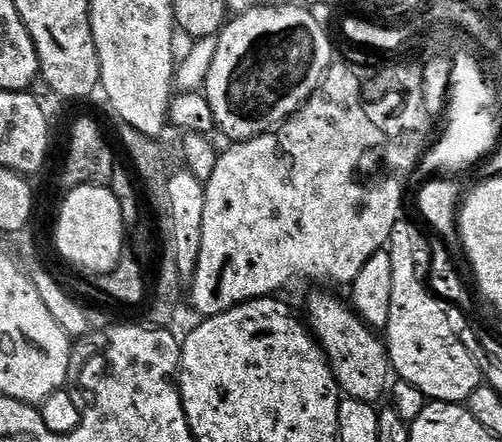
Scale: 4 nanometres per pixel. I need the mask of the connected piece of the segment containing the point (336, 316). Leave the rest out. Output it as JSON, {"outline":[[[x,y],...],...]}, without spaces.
{"outline":[[[318,293],[311,299],[310,321],[313,336],[323,354],[332,362],[341,392],[356,401],[377,402],[377,397],[385,389],[387,392],[388,382],[392,377],[390,358],[383,338],[371,329],[347,302],[345,305],[340,298],[333,297],[330,293]]]}

